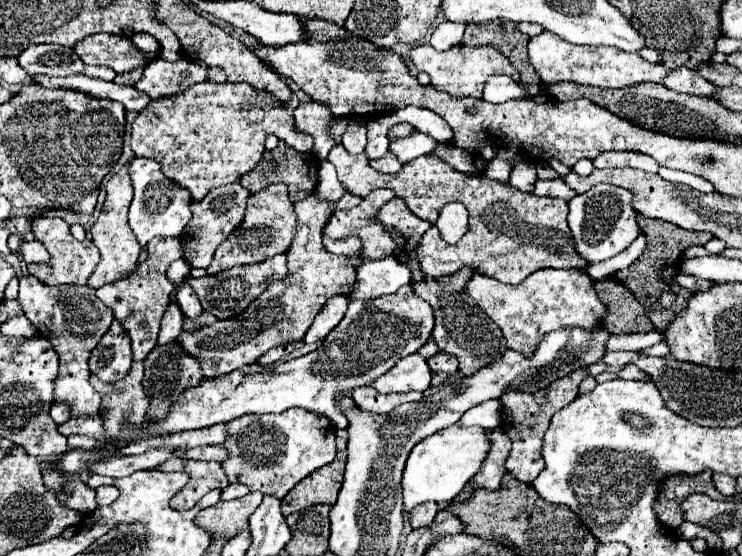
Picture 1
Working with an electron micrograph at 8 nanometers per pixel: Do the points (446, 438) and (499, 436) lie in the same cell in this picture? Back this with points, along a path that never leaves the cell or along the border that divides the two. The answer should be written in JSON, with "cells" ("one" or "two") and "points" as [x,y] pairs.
{"cells":"two","points":[[451,503],[455,497],[461,494],[465,485],[475,476],[475,473],[479,472],[489,452],[490,440],[488,440],[485,430]]}

